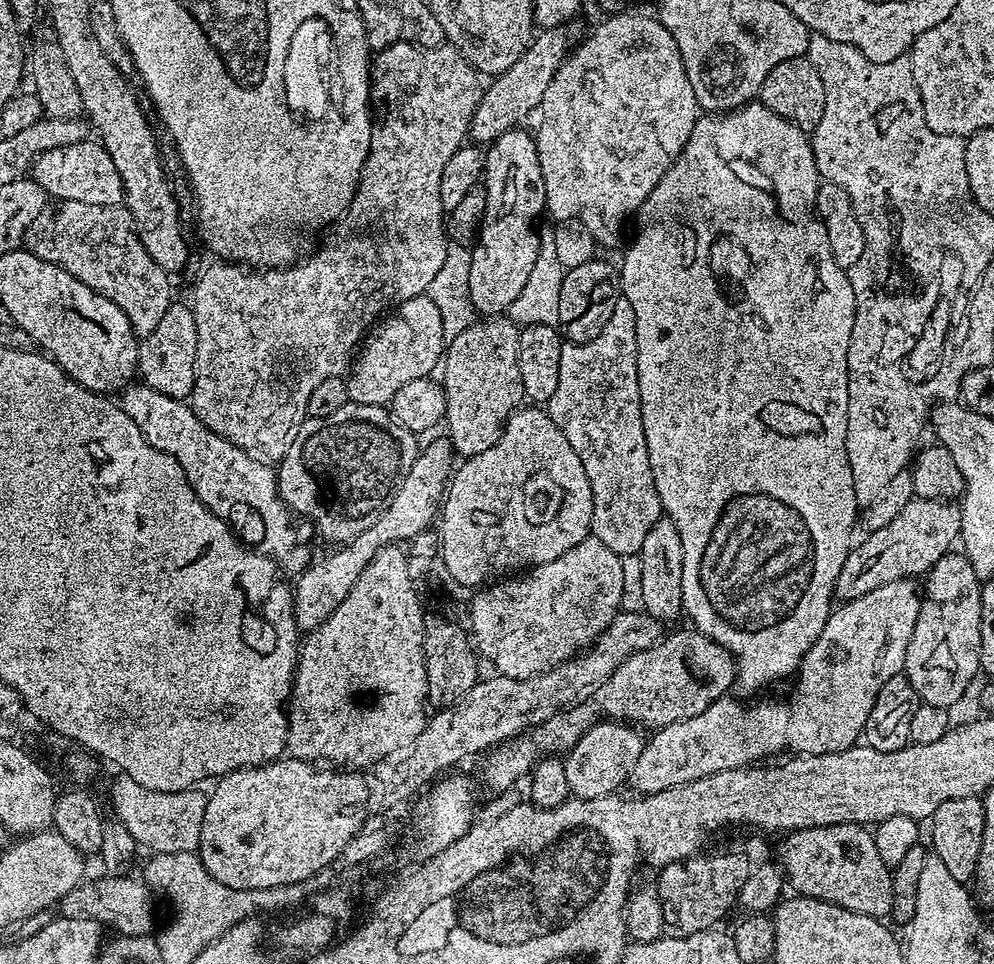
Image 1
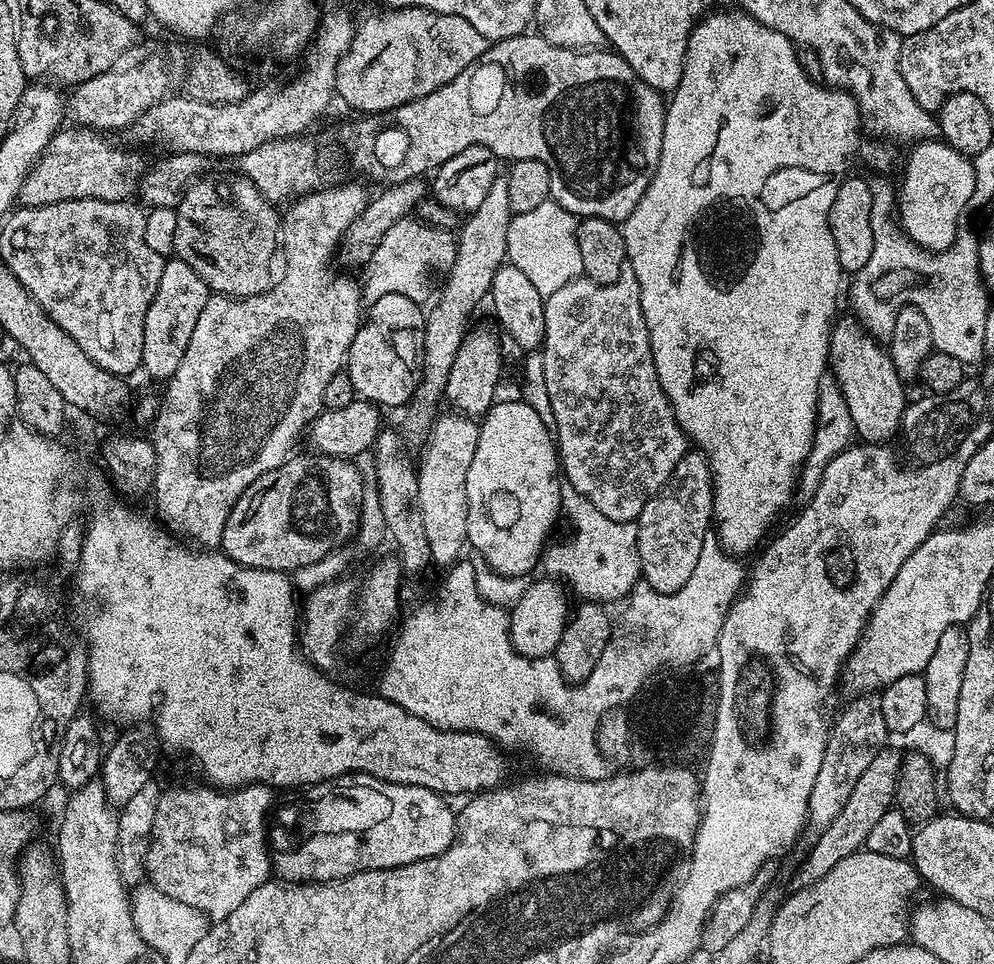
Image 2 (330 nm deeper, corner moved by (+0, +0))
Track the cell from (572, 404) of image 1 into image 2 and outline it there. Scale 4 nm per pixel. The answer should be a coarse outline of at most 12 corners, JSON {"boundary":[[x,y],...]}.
{"boundary":[[638,278],[571,280],[542,351],[567,487],[631,524],[690,448]]}

